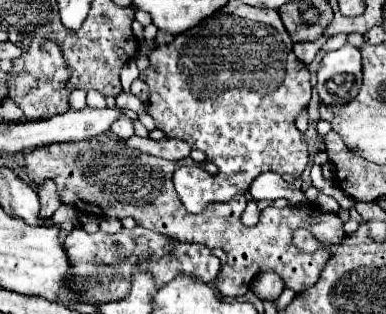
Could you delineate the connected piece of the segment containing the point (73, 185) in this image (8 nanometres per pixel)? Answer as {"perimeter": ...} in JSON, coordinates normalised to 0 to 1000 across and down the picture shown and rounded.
{"perimeter":[[[280,420],[249,439],[228,439],[218,452],[155,452],[145,465],[109,465],[67,490],[67,554],[98,592],[114,573],[140,573],[150,599],[150,631],[166,650],[202,656],[207,675],[238,688],[290,688],[321,701],[342,688],[358,720],[425,745],[435,758],[466,771],[523,771],[539,790],[580,790],[588,831],[575,847],[557,895],[560,924],[575,943],[617,949],[648,924],[648,898],[674,866],[715,866],[731,879],[746,917],[762,930],[782,930],[803,917],[839,841],[855,822],[850,790],[824,790],[808,809],[767,796],[756,777],[756,745],[772,726],[803,732],[819,764],[839,771],[839,783],[876,777],[891,752],[886,701],[870,682],[834,675],[824,656],[741,656],[715,662],[694,656],[684,669],[684,694],[658,726],[642,726],[622,707],[622,688],[637,656],[637,624],[611,618],[596,643],[554,643],[534,656],[518,682],[492,682],[446,586],[446,561],[466,529],[513,529],[497,503],[477,503],[466,516],[420,510],[404,497],[373,497],[358,478],[332,478],[311,465],[301,427]]]}

